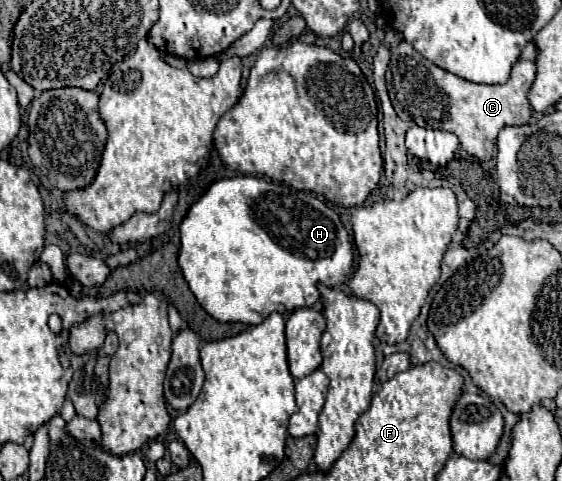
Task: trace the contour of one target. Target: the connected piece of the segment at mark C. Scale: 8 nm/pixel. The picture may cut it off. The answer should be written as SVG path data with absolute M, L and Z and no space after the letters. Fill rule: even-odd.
M401 43L391 53L389 77L387 77L389 97L399 115L405 111L417 123L421 117L425 125L431 129L443 129L455 133L461 147L479 161L489 161L493 157L499 129L503 129L505 125L529 123L531 105L527 101L527 93L531 81L535 81L535 61L519 59L517 65L513 67L509 81L503 85L479 85L437 67L435 63L427 61L421 53L417 53L409 43ZM443 93L449 99L449 105L445 109L445 119L443 119Z

